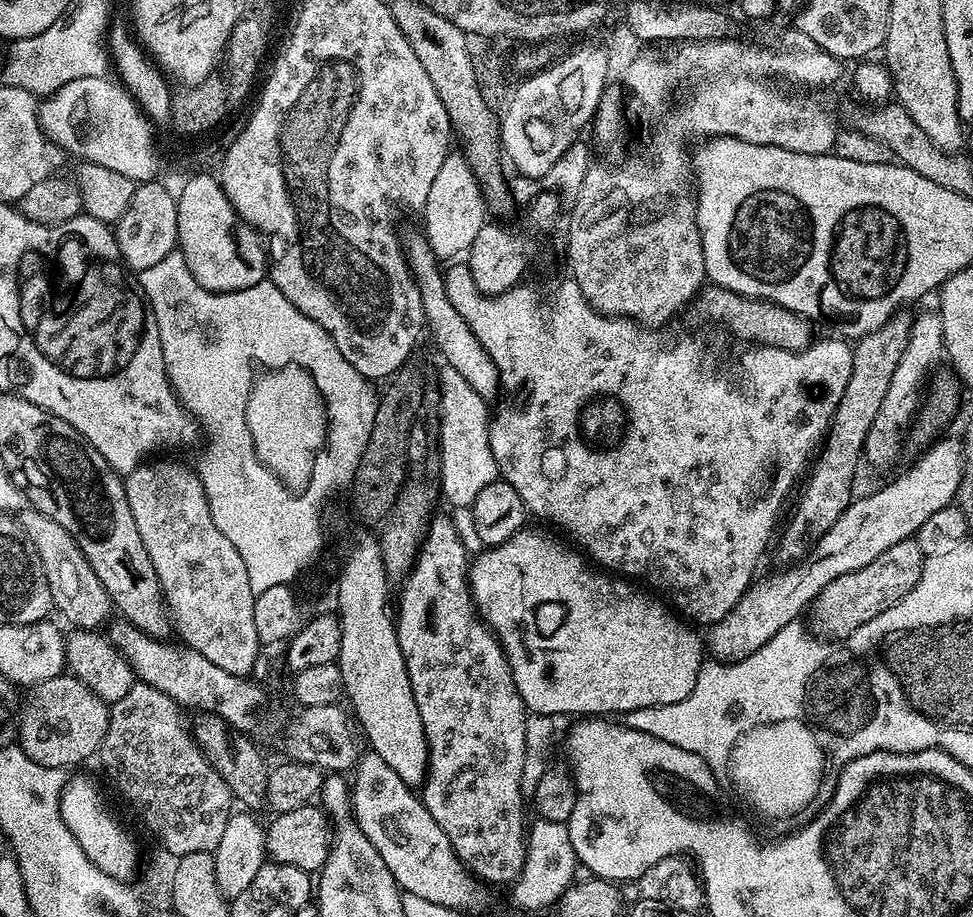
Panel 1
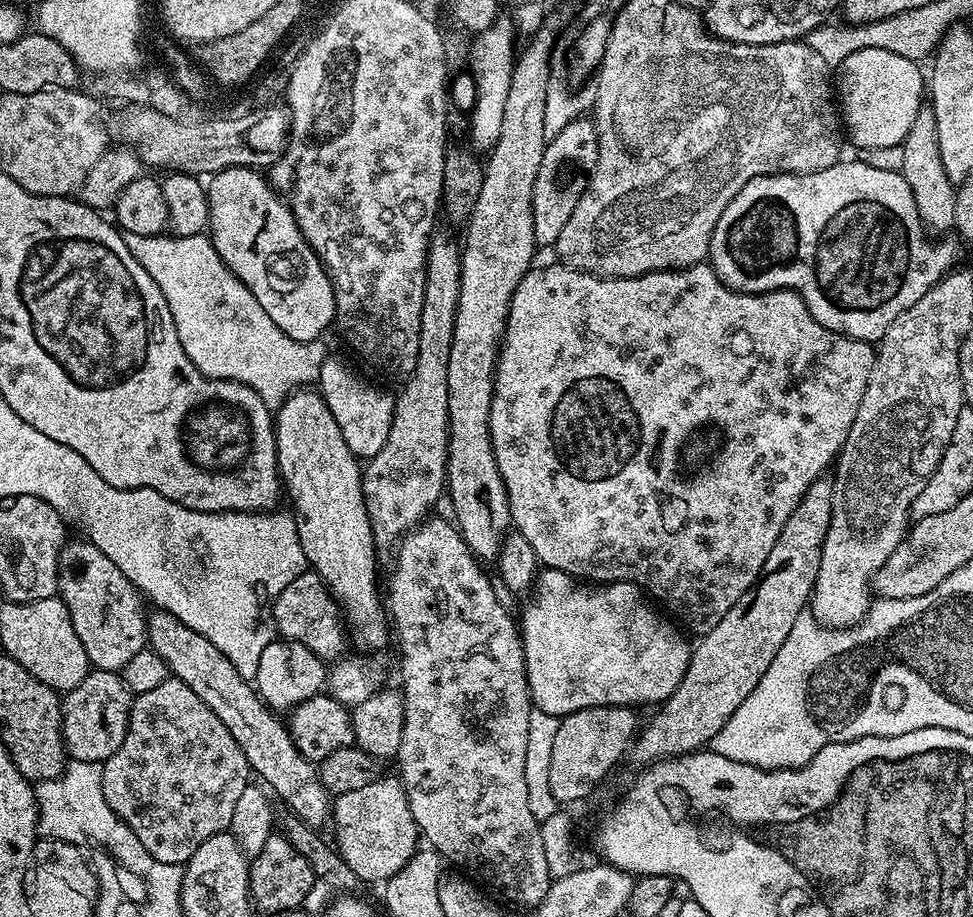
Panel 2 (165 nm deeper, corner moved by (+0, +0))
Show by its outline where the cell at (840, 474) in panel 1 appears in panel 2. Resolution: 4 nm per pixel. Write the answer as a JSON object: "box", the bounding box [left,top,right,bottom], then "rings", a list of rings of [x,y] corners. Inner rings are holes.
{"box":[630,478,832,766],"rings":[[[821,478],[812,483],[810,490],[806,490],[806,494],[798,502],[798,506],[794,506],[794,514],[790,514],[786,526],[782,526],[782,534],[778,534],[778,542],[774,542],[774,546],[770,549],[770,555],[768,555],[766,562],[762,566],[760,577],[748,587],[746,594],[742,594],[742,598],[738,598],[738,602],[734,602],[734,606],[730,606],[726,618],[722,618],[722,622],[718,622],[718,626],[714,626],[714,630],[705,632],[699,637],[700,645],[695,645],[692,648],[692,657],[678,690],[674,690],[674,694],[670,694],[670,698],[659,705],[657,712],[660,713],[645,728],[643,725],[642,731],[635,737],[634,743],[631,745],[630,760],[632,756],[634,763],[640,764],[639,766],[647,766],[656,763],[658,760],[669,760],[671,756],[684,756],[687,752],[701,751],[705,746],[711,745],[712,739],[722,730],[722,726],[726,726],[730,714],[734,714],[734,710],[738,710],[738,706],[742,706],[742,702],[746,702],[746,698],[750,698],[754,686],[758,686],[758,682],[762,682],[762,674],[766,674],[766,670],[770,670],[770,662],[774,662],[774,654],[778,654],[778,650],[782,650],[782,642],[786,642],[798,614],[802,614],[806,610],[806,605],[809,603],[818,578],[818,566],[822,566],[822,546],[826,542],[826,530],[830,530],[831,513],[832,481],[828,478]]]}

